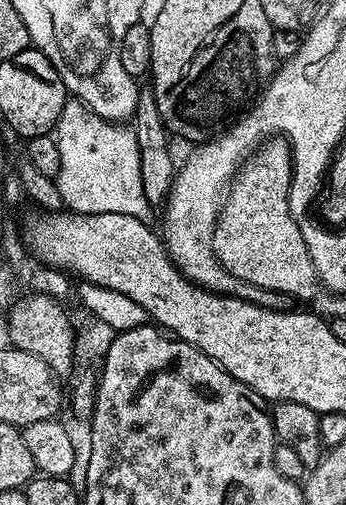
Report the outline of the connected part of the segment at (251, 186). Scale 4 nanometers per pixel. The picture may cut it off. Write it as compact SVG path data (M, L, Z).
M267 139L262 142L236 168L235 176L230 182L229 188L225 193L225 200L222 202L221 208L219 210L219 217L215 220L215 234L211 240L211 247L213 250L213 256L220 266L224 265L233 276L236 277L239 281L244 281L247 285L256 285L259 289L268 289L272 295L279 295L283 289L287 289L287 292L284 294L284 298L295 299L299 293L303 293L300 302L307 303L316 296L316 293L312 289L307 289L307 265L313 265L313 259L307 261L307 256L309 256L309 247L307 246L307 239L304 233L304 230L299 230L299 225L295 222L295 217L291 214L291 189L293 190L293 149L286 140L277 141L283 139Z

